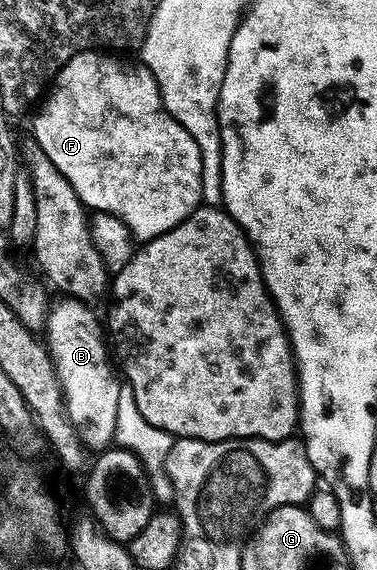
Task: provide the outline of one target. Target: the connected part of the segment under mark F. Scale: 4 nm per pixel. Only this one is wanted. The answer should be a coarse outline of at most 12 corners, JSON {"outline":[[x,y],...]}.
{"outline":[[73,54],[33,138],[136,241],[200,207],[146,64]]}

